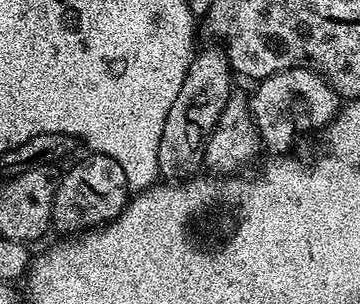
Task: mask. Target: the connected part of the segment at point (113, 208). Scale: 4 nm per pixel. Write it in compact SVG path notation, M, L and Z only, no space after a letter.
M87 153L84 156L84 159L77 160L64 175L60 174L55 184L55 200L53 201L51 218L54 230L63 231L59 233L82 233L102 227L122 213L123 206L127 204L129 198L125 173L121 170L121 165L117 165L117 161L113 161L113 157L94 153Z

